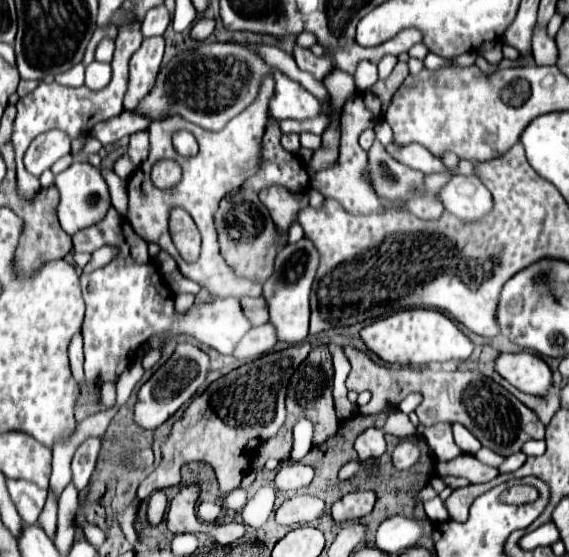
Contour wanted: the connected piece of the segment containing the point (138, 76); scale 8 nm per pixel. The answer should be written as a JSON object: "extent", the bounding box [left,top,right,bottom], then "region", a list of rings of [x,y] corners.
{"extent":[126,38,164,108],"region":[[[144,38],[142,46],[130,58],[130,88],[126,94],[126,108],[134,108],[154,86],[164,54],[164,38]]]}

